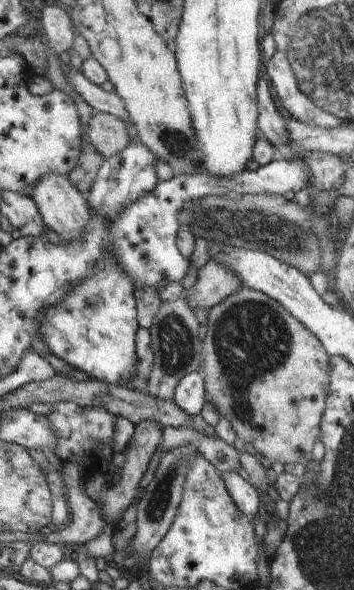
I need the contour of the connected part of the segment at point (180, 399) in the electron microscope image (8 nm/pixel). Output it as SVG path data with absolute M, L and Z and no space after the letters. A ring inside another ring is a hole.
M191 372L180 379L174 391L175 402L190 417L195 417L201 413L206 402L206 391L204 379L198 372Z

